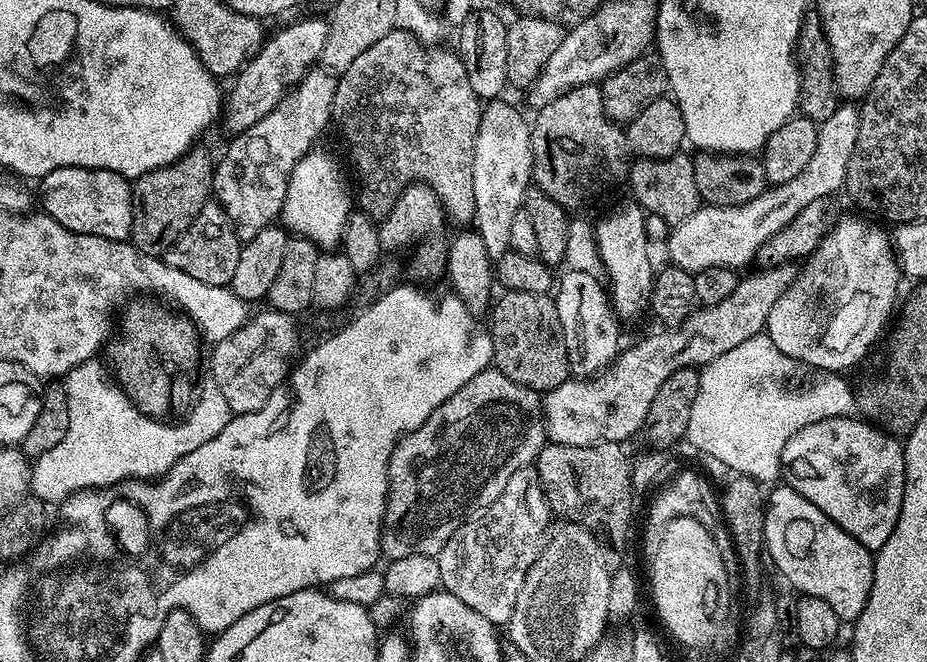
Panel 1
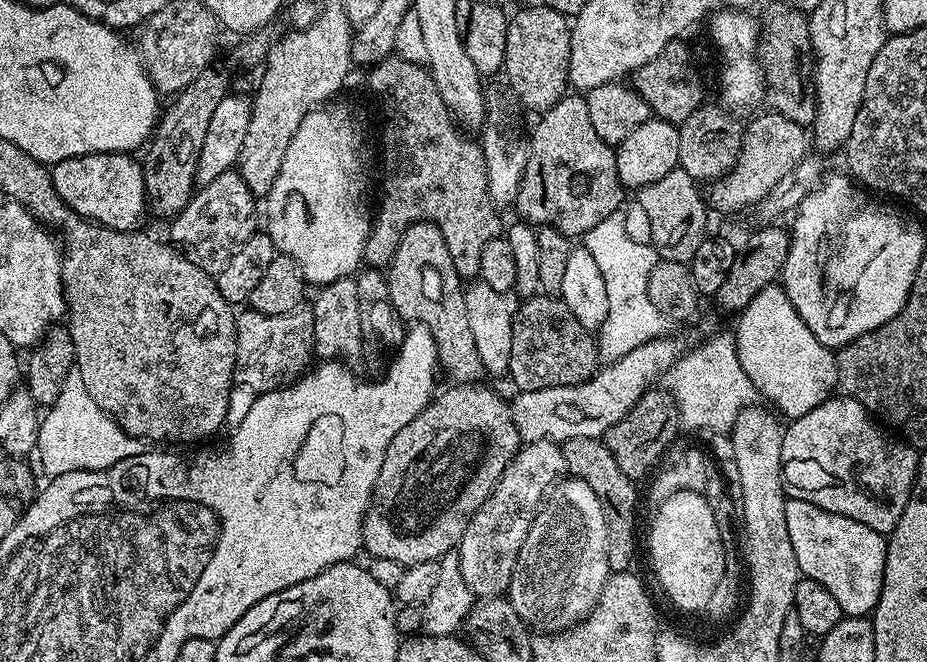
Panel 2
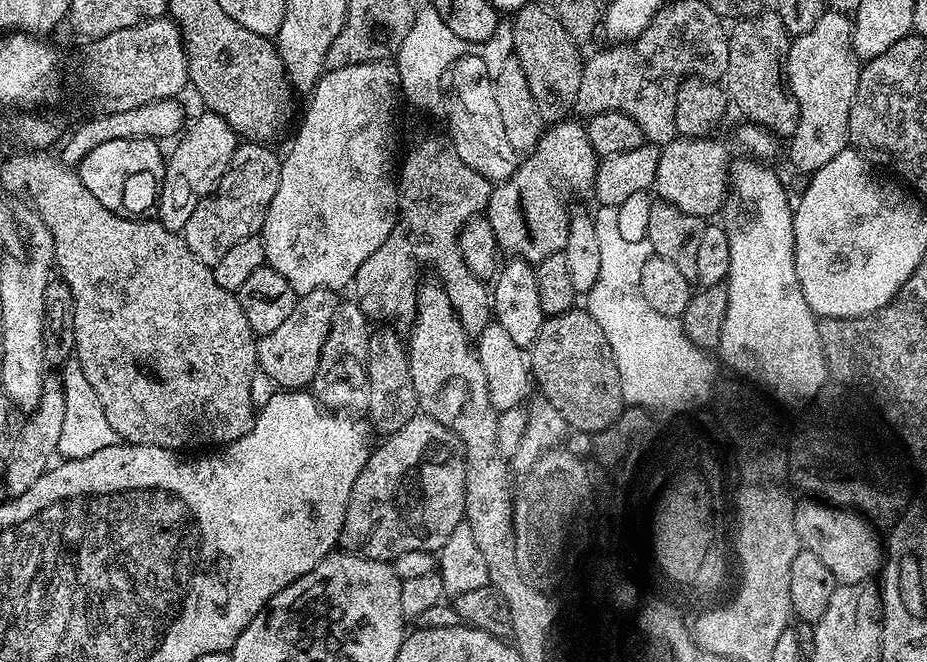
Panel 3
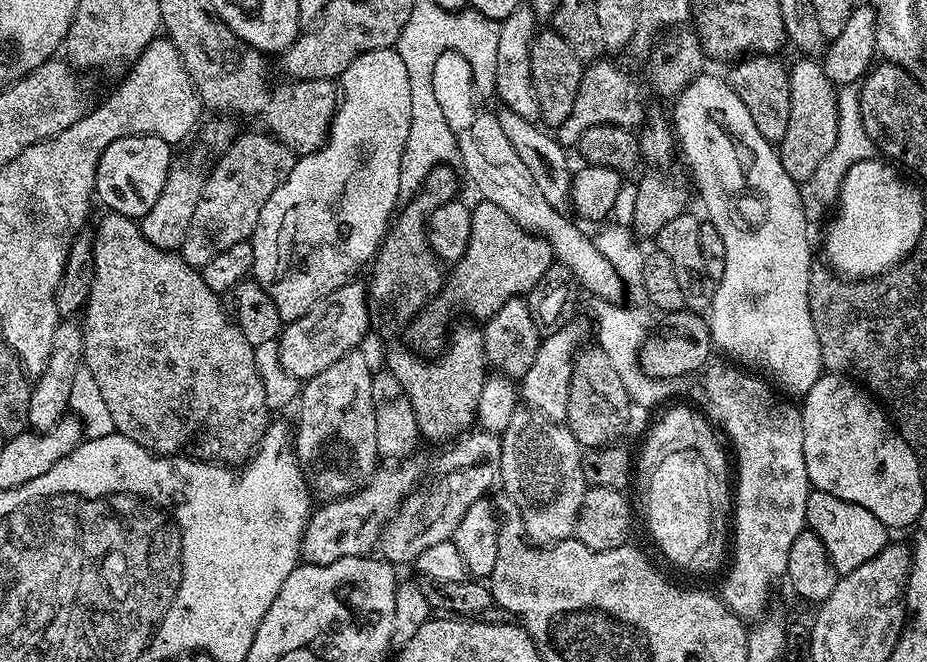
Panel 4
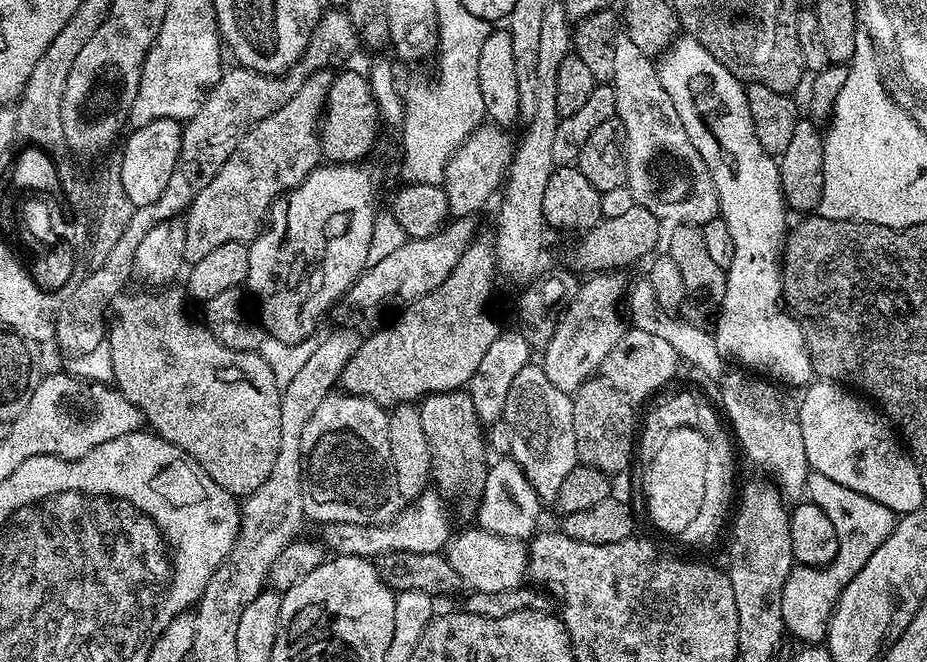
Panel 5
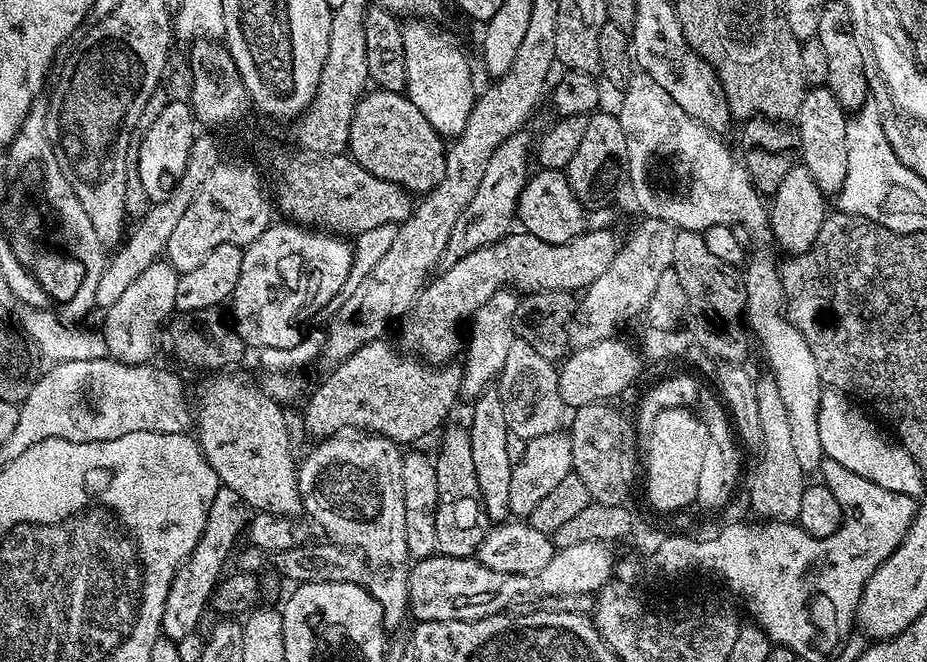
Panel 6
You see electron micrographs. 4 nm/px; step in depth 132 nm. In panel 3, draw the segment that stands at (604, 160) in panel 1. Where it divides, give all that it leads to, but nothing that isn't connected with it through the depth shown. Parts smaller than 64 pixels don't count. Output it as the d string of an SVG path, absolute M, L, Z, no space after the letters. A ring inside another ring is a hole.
M569 118L561 120L559 124L545 127L535 148L519 161L516 173L508 180L499 181L488 199L486 215L491 229L498 238L501 253L535 266L541 260L550 258L550 254L563 252L566 246L570 207L568 208L567 202L564 201L564 192L560 189L560 176L568 176L570 191L591 193L596 182L597 163L598 157L594 146L590 146L588 129L579 119Z

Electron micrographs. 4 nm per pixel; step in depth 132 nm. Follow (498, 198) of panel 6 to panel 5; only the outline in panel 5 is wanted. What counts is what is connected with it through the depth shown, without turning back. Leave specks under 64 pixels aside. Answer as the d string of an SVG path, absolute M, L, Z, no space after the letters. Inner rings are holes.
M456 218L430 238L408 238L404 245L387 255L382 262L365 268L364 273L348 289L346 300L360 308L376 308L379 304L392 303L403 306L430 294L430 290L438 290L438 286L450 278L454 266L458 266L458 258L462 258L473 240L477 239L474 221L472 218Z

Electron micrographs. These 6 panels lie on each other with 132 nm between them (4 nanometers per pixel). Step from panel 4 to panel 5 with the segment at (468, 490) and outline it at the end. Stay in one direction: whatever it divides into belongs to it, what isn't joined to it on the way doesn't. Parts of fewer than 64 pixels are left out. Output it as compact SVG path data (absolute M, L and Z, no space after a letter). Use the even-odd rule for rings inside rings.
M425 490L409 504L412 505L409 508L408 505L401 507L399 514L385 524L334 522L323 525L322 542L327 549L341 556L378 558L382 554L391 552L413 552L414 554L440 552L449 543L454 532L452 520L448 517L447 506L449 505L445 497L439 491Z

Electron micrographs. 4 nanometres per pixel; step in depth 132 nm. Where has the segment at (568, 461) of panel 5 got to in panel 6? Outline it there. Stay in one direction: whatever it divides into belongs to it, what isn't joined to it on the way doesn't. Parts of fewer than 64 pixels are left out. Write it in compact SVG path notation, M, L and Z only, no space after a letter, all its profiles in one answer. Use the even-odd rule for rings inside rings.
M512 341L506 366L502 366L498 377L498 391L502 398L502 410L506 410L506 422L511 435L522 441L539 436L551 436L557 431L560 419L566 416L562 398L558 394L558 368L553 361L542 358L530 342Z

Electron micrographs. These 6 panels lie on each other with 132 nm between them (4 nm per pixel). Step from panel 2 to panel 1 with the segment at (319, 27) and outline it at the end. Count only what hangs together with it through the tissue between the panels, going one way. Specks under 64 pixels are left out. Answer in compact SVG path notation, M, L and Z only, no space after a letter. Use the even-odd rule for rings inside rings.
M313 70L301 78L299 84L288 89L283 98L262 118L262 122L254 122L250 130L237 132L231 137L228 149L221 160L217 159L212 173L212 196L215 203L228 216L228 223L236 234L236 239L243 242L254 238L258 230L271 228L281 219L284 210L284 199L290 182L290 174L294 166L307 154L313 151L316 139L324 127L329 127L332 119L332 103L337 77L328 70Z

